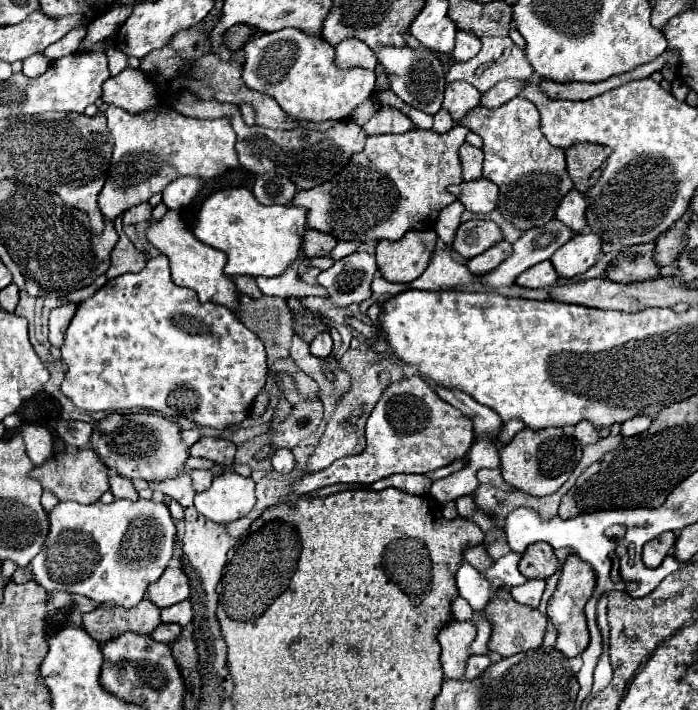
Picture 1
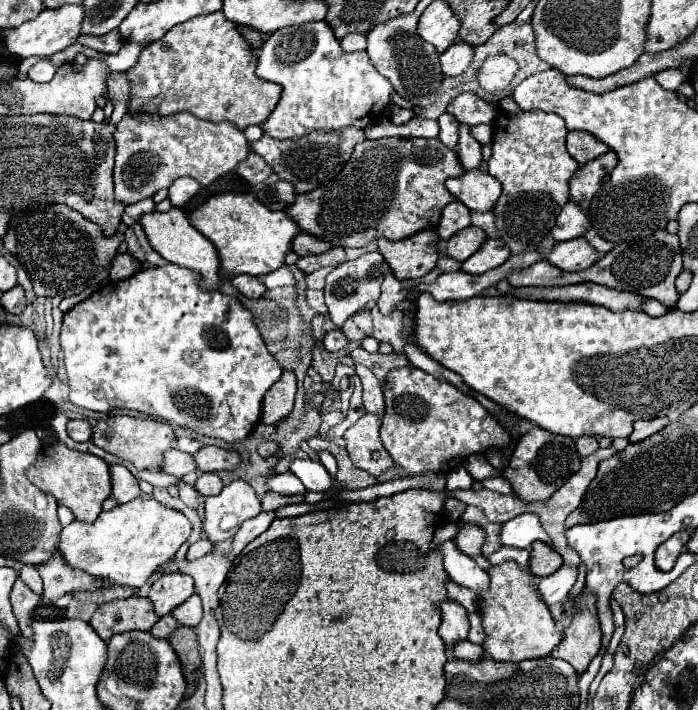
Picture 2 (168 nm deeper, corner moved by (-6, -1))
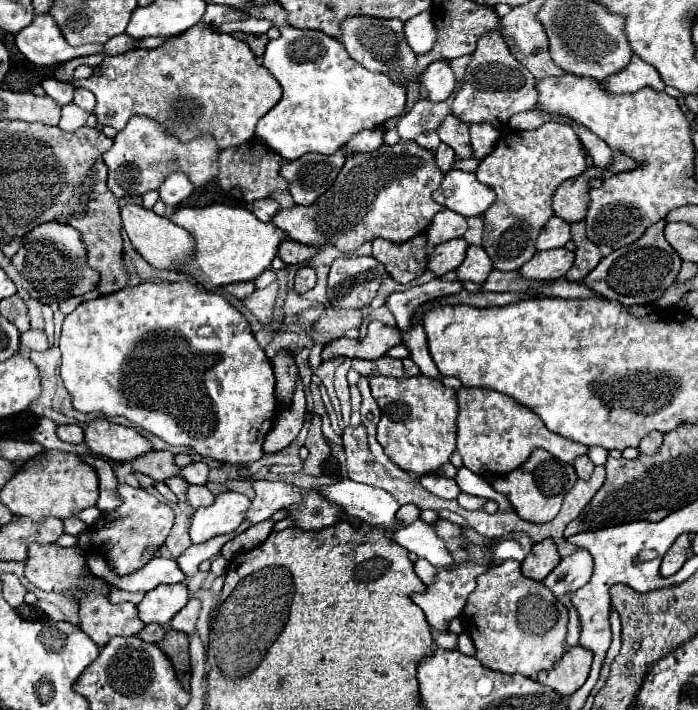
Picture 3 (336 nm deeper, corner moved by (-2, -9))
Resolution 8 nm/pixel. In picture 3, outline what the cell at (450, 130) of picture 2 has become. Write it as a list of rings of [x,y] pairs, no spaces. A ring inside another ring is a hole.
[[[441,143],[441,145],[437,147],[437,151],[435,151],[435,163],[437,163],[439,171],[447,173],[447,171],[453,167],[453,161],[455,161],[455,153],[453,153],[453,149],[451,149],[449,145]]]

